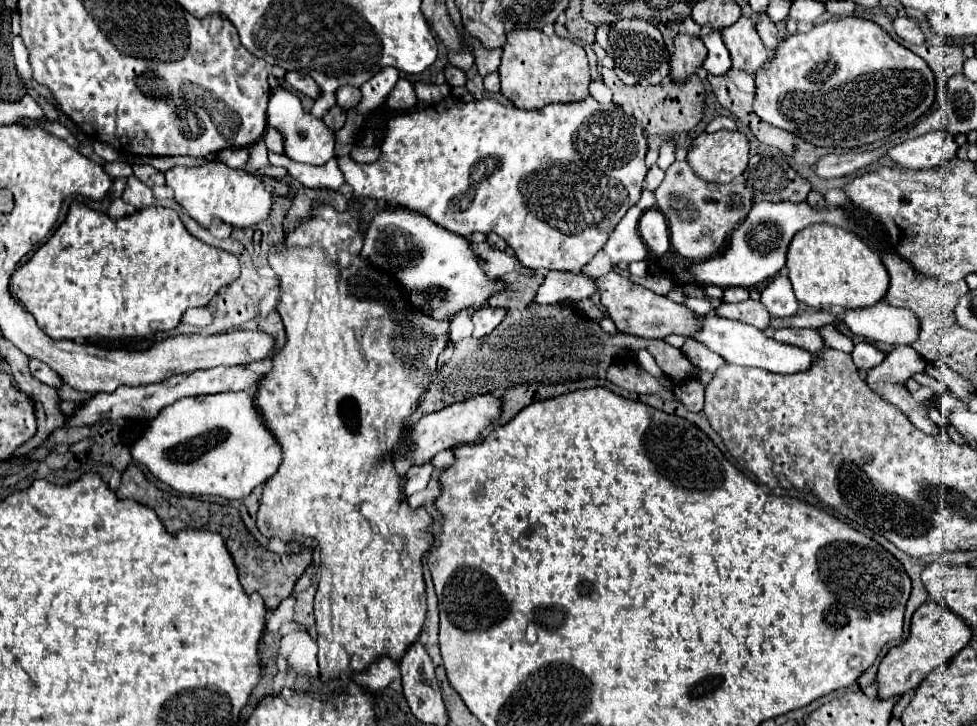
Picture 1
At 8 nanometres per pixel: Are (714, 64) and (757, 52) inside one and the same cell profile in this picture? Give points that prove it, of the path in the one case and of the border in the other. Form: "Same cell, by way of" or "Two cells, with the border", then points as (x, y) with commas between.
Two cells, with the border (720, 30), (723, 43), (725, 44), (725, 47), (729, 50), (732, 59), (732, 68)

